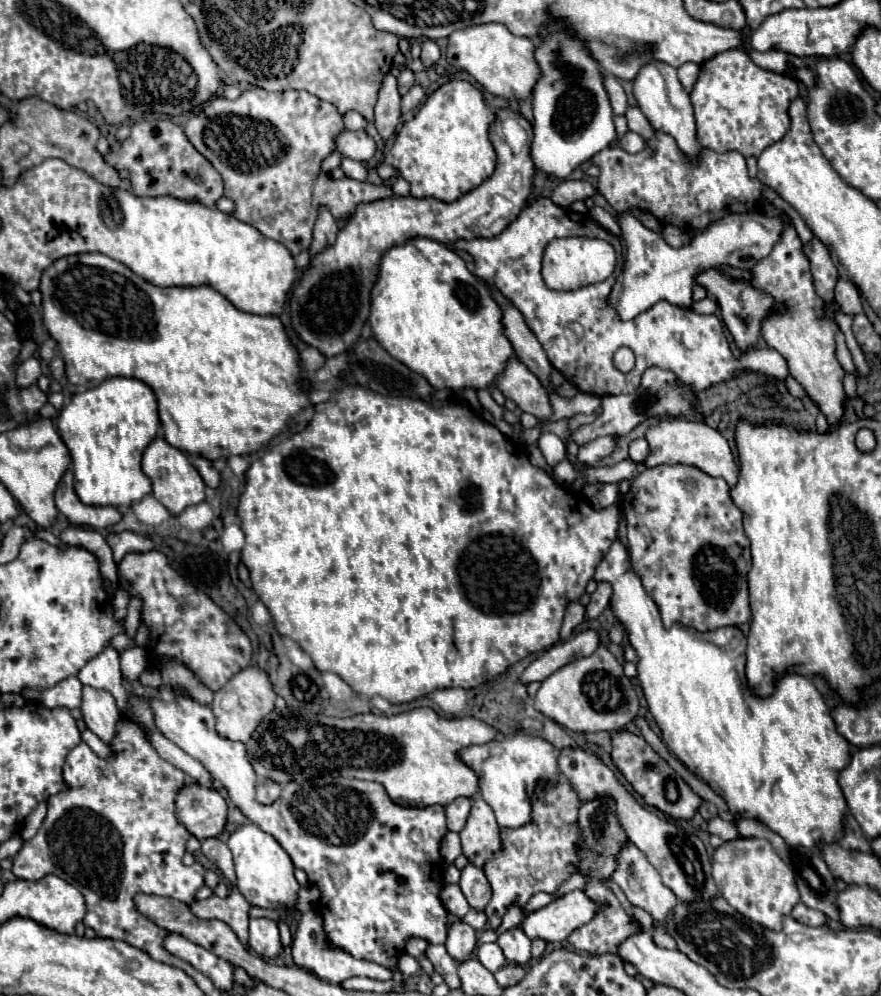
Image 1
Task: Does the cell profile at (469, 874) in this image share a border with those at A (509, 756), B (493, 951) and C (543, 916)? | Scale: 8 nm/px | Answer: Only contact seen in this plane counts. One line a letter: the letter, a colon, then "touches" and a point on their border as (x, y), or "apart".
A: apart
B: apart
C: apart

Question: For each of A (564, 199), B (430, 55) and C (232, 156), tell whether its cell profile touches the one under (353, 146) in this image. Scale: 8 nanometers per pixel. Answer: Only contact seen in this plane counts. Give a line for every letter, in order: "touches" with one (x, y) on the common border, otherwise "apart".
A: apart
B: apart
C: touches (337, 139)

